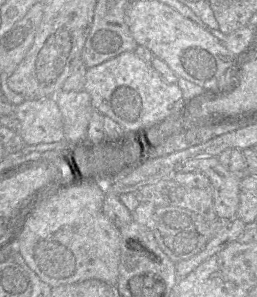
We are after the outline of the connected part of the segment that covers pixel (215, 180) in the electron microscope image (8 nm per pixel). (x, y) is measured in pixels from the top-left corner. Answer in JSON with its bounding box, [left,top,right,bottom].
[175,156,240,221]

